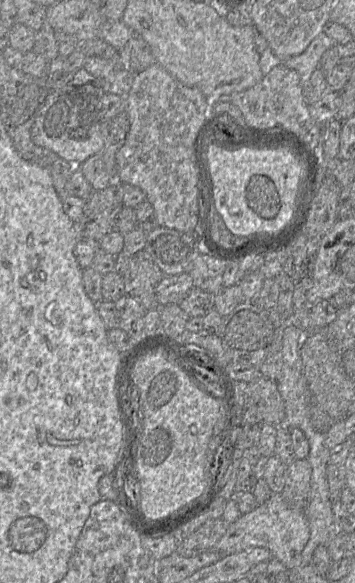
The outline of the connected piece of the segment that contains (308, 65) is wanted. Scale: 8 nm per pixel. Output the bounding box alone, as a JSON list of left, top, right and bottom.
[283,32,335,99]

